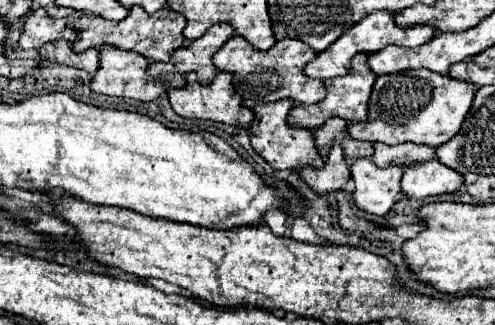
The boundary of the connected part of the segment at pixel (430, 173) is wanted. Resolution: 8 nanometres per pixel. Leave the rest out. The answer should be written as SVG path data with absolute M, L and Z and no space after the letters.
M439 160L405 166L401 178L401 190L409 198L427 198L445 192L457 192L461 186L461 174L441 164Z

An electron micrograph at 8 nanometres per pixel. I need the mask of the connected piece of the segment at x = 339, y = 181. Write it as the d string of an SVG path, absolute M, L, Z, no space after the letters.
M339 142L331 144L329 156L321 170L303 168L299 172L299 176L319 196L341 190L345 186L345 182L351 178L351 174L349 174L349 162L343 158L343 150L341 150Z

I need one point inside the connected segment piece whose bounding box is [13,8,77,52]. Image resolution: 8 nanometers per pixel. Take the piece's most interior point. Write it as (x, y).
(39, 29)

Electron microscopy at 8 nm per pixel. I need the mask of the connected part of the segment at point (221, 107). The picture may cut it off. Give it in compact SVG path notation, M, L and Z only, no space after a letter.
M219 72L209 86L201 86L199 82L191 80L191 82L187 82L185 88L171 88L171 90L167 90L169 104L171 104L173 112L183 118L213 120L213 122L237 126L243 122L243 104L241 104L241 96L235 92L235 88L231 84L231 78L233 76L227 72Z

